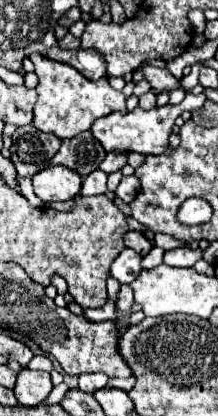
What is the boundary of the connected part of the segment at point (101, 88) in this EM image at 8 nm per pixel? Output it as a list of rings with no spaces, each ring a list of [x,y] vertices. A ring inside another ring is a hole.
[[[31,54],[29,58],[35,64],[35,74],[39,76],[39,84],[35,88],[37,102],[33,108],[33,126],[39,128],[41,132],[51,132],[57,138],[65,140],[89,130],[91,124],[101,116],[107,116],[111,112],[127,112],[123,92],[113,90],[107,78],[93,82],[81,76],[69,64],[49,60],[41,54]]]

